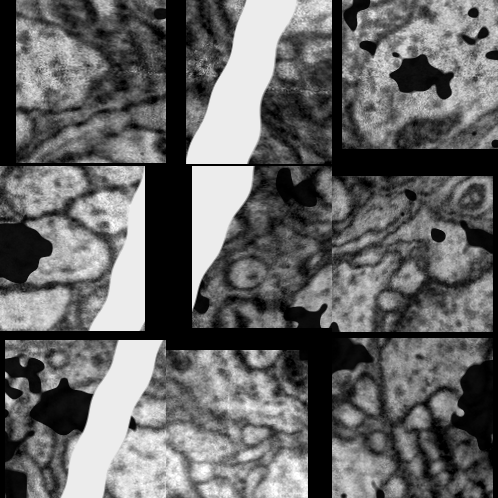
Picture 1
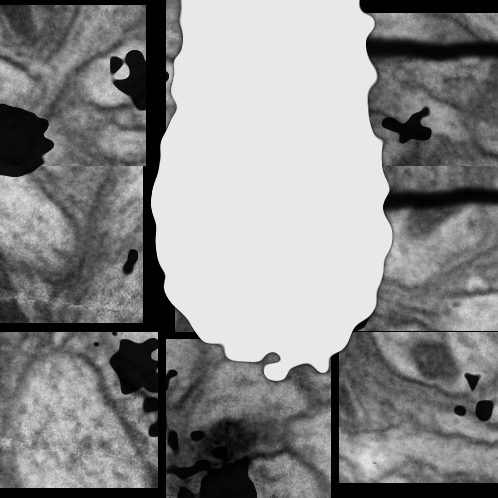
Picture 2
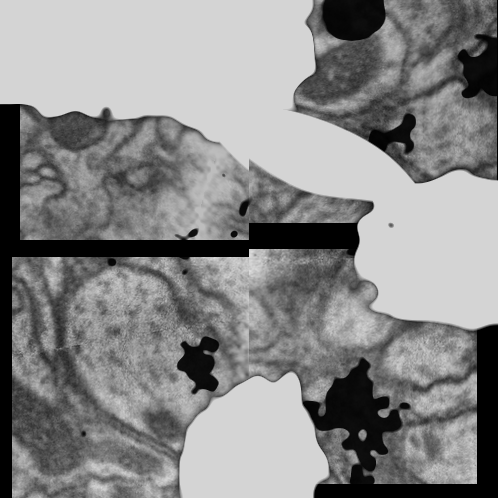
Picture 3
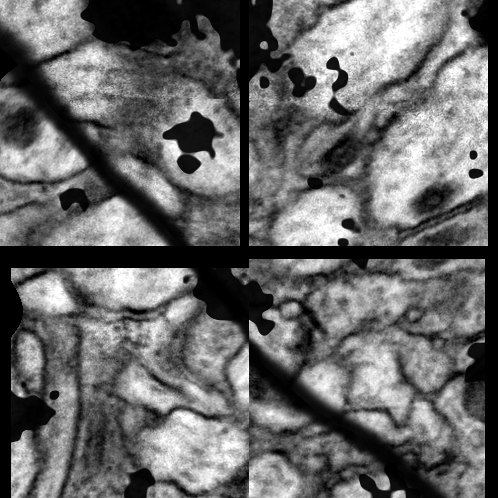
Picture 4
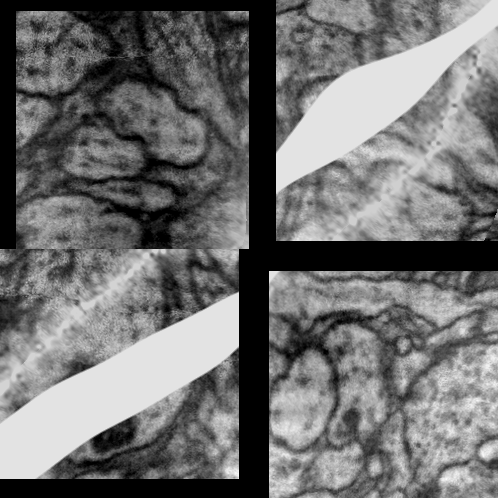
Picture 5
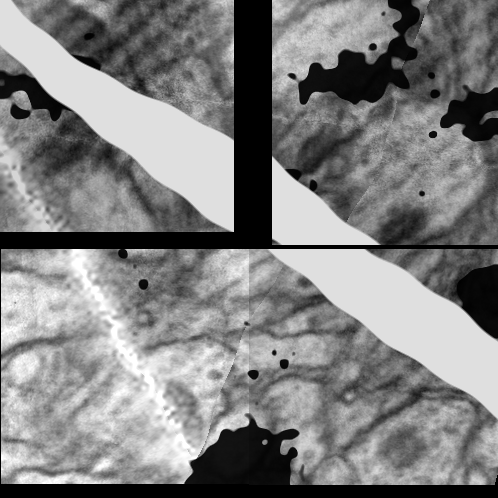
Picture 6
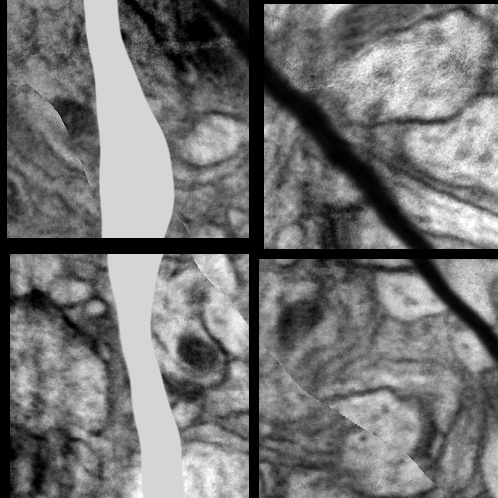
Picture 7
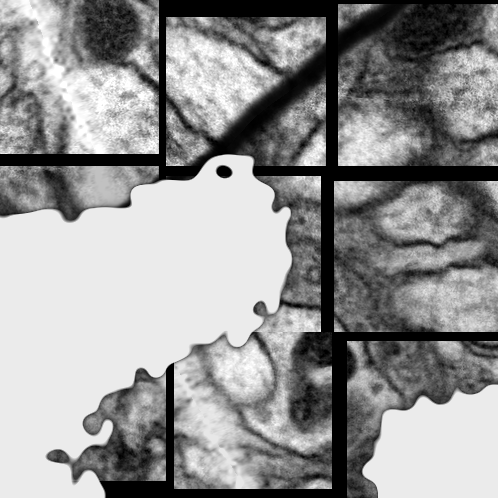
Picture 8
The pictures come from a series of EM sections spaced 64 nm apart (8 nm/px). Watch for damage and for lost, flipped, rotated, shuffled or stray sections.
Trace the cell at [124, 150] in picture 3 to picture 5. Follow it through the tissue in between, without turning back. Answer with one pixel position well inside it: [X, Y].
[390, 440]

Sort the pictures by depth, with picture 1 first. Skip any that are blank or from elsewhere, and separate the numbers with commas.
1, 7, 2, 5, 6, 8, 4, 3

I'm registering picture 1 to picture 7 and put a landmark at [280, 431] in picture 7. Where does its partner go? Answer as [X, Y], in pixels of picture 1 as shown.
[234, 444]

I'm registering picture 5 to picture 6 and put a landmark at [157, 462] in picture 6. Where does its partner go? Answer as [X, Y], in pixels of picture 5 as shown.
[487, 188]

